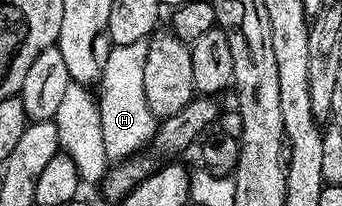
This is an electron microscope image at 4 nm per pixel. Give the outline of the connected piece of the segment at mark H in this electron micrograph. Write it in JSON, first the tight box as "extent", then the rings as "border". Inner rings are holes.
{"extent":[98,41,158,160],"border":[[[147,41],[113,46],[104,74],[98,83],[98,101],[102,116],[102,140],[110,160],[131,158],[139,154],[156,137],[158,119],[152,114],[146,100],[146,87],[142,84],[146,73]]]}

